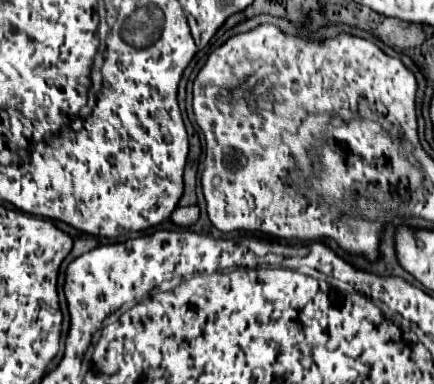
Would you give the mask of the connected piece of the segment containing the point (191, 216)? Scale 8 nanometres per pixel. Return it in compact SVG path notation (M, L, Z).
M198 206L176 208L176 210L172 212L172 222L174 222L176 226L180 226L180 228L188 228L188 226L192 226L192 224L198 220L198 214L200 214Z

